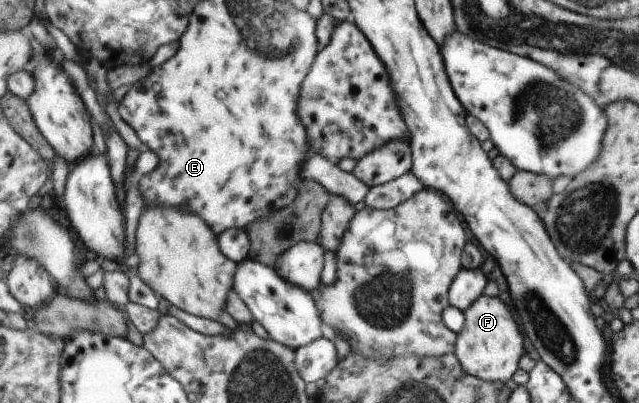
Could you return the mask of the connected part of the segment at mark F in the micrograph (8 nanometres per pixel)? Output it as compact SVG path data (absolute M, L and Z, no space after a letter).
M480 295L469 309L462 312L465 318L462 330L457 333L454 356L462 370L487 383L506 383L518 370L523 354L523 338L513 322L509 310L498 297L489 298Z

